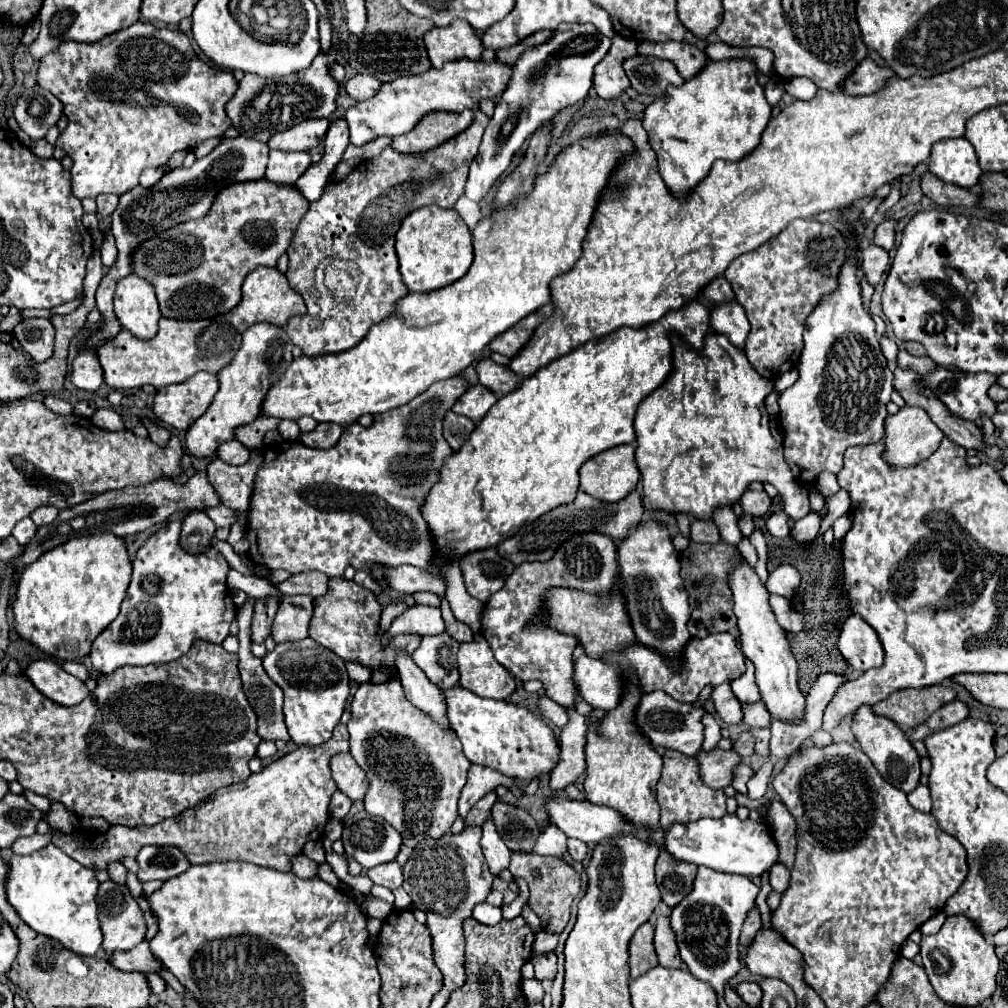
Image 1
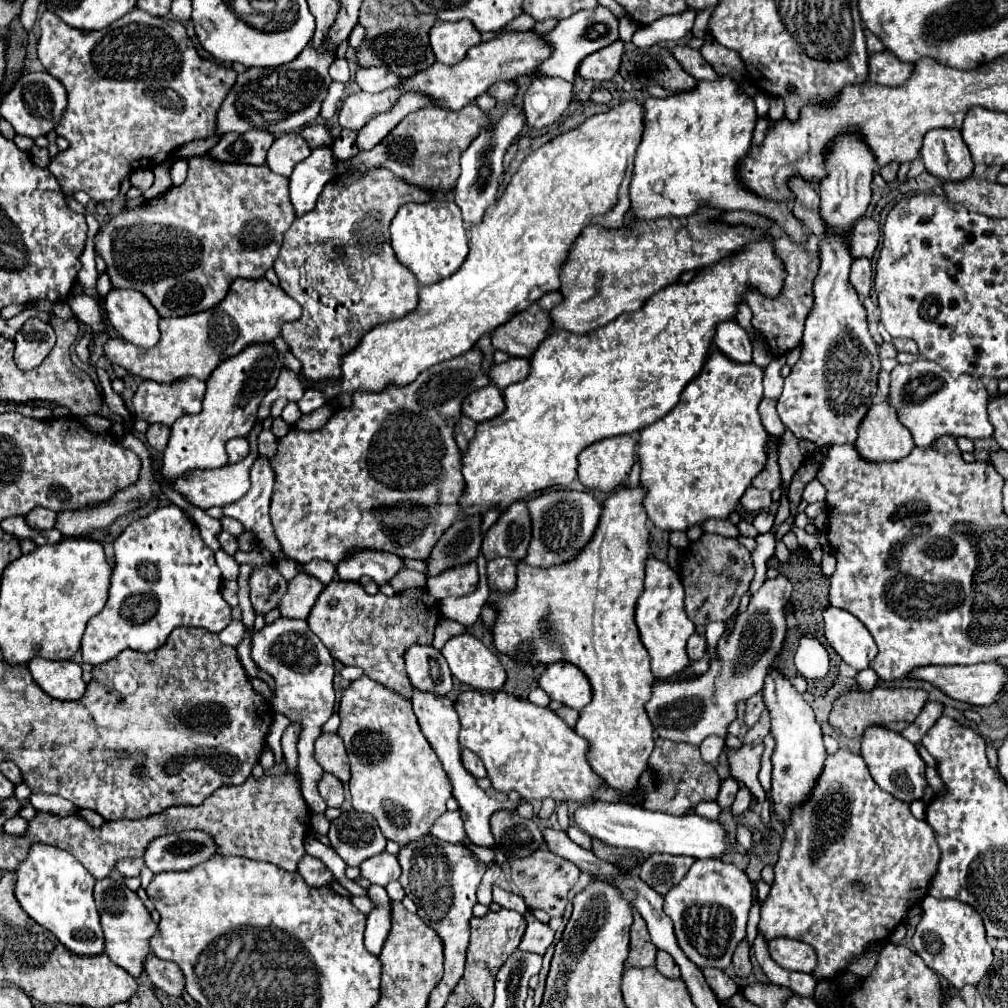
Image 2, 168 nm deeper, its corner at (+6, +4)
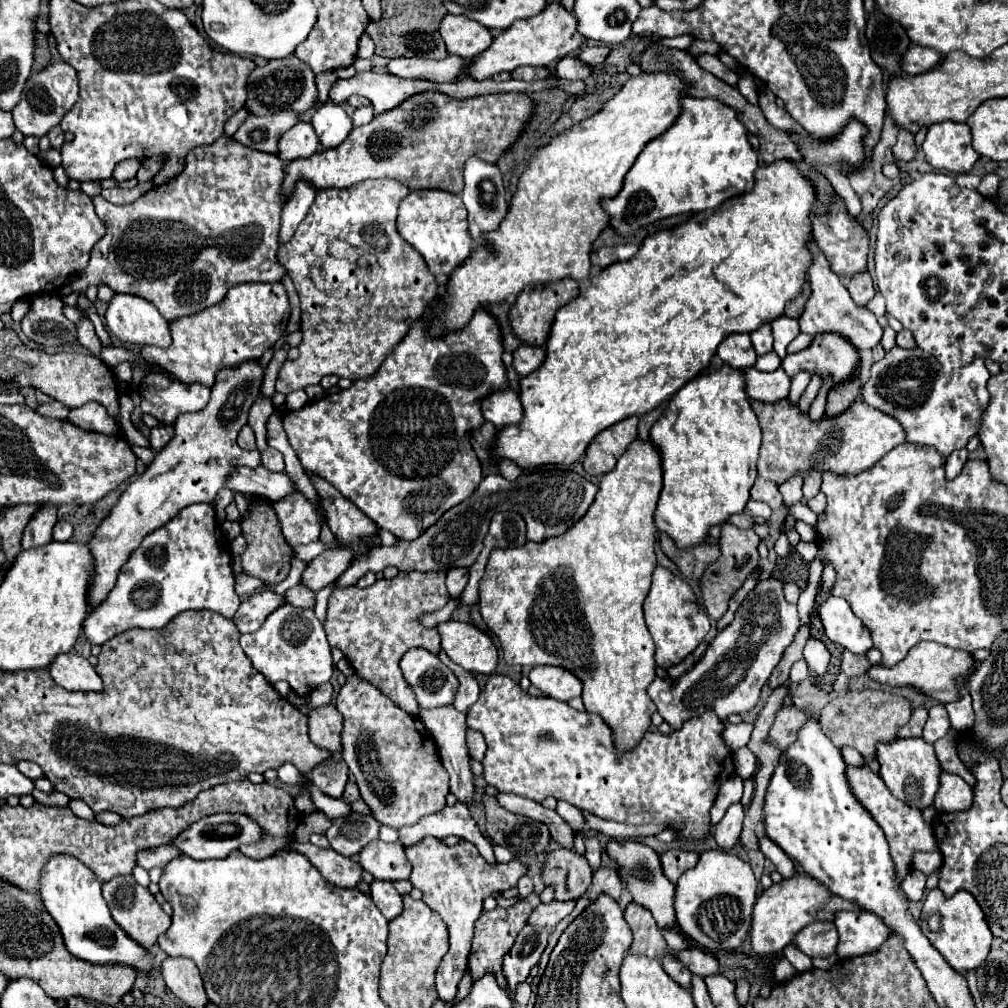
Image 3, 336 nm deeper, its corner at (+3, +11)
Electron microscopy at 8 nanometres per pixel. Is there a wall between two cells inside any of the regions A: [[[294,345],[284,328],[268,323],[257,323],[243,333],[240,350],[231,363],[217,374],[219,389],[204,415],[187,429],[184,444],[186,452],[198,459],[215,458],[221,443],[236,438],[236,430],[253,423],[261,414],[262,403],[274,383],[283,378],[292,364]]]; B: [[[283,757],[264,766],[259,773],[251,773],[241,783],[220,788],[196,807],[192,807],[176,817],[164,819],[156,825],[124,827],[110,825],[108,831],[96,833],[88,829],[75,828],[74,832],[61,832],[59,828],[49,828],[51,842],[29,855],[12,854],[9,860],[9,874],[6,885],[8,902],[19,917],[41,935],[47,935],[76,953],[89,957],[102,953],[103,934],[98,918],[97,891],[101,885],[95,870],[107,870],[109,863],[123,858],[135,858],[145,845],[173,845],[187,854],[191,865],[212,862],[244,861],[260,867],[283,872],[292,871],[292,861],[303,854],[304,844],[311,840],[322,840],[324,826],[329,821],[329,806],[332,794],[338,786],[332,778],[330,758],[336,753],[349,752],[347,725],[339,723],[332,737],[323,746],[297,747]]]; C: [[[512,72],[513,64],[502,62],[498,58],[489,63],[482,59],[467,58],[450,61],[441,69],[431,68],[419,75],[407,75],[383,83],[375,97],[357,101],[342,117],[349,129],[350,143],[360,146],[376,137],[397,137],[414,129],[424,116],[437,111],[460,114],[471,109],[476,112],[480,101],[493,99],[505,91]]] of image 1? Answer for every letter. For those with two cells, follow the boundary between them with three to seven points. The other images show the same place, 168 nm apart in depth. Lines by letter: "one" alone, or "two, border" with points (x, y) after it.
A: one
B: two, border (51, 841), (59, 849), (78, 860), (87, 868), (94, 870)
C: one

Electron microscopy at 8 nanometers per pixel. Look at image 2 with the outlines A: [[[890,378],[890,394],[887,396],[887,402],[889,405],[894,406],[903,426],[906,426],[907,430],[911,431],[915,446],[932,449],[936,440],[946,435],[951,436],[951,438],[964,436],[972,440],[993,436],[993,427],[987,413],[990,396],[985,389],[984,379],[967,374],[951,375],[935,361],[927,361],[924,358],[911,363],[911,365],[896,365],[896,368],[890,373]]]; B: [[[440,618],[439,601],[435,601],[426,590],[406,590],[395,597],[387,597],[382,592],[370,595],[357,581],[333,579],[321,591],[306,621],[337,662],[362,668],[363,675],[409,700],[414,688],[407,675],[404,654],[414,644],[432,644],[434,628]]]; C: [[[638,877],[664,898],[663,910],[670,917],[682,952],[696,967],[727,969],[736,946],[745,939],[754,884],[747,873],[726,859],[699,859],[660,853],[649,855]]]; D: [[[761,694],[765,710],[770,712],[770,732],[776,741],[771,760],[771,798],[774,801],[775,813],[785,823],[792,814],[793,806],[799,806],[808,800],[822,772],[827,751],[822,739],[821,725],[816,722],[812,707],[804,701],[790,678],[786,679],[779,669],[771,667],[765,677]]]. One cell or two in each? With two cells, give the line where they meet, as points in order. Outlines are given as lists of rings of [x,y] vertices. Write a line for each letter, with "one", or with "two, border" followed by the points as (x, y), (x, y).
A: one
B: one
C: two, border (696, 860), (689, 867), (685, 875), (662, 897)
D: one

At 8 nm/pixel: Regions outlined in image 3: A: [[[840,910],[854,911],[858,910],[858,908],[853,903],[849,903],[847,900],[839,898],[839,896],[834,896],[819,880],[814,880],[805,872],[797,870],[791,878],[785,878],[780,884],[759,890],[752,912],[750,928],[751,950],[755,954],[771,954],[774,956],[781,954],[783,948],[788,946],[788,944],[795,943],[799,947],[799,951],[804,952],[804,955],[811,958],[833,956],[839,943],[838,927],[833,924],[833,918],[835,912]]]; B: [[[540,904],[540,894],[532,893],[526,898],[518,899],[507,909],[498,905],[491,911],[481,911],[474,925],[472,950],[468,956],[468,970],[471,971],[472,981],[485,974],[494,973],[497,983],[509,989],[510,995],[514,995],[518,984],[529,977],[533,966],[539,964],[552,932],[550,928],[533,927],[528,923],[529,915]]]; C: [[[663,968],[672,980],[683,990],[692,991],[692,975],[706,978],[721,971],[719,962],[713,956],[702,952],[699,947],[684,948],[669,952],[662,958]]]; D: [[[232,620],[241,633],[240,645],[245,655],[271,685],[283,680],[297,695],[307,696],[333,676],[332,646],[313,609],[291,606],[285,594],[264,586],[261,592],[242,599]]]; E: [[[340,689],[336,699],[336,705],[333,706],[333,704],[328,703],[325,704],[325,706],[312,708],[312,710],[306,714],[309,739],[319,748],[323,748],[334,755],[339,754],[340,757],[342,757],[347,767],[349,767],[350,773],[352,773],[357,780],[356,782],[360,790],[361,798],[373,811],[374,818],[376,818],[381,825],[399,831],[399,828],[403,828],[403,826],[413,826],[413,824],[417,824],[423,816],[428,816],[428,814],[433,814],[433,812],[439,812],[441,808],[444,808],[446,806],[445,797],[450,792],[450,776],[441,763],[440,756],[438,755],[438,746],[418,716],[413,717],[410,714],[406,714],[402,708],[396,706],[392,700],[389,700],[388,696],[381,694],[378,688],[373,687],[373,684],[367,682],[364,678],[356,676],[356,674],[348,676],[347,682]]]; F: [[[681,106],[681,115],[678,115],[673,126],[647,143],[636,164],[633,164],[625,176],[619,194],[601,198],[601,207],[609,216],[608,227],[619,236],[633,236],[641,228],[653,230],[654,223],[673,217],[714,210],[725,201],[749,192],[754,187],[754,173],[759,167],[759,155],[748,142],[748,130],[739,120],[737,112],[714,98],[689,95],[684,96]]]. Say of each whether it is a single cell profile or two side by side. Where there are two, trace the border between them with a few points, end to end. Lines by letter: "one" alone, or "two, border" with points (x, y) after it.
A: two, border (832, 922), (816, 920), (807, 923), (792, 938), (792, 942)
B: two, border (528, 923), (518, 932), (511, 947), (502, 959), (501, 967), (508, 988)
C: two, border (672, 952), (671, 954), (692, 974)
D: two, border (286, 604), (284, 603), (277, 607), (254, 631), (241, 634)
E: two, border (336, 705), (336, 709), (342, 716), (340, 753)
F: one

